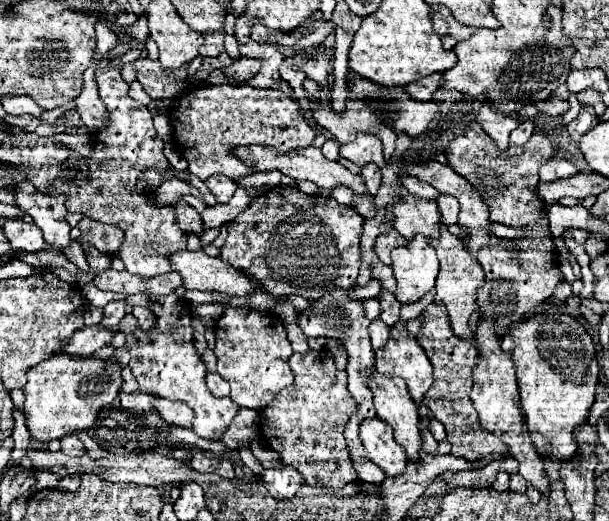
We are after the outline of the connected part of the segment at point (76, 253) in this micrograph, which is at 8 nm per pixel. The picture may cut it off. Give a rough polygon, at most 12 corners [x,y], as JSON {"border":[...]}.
{"border":[[78,241],[64,253],[81,271],[88,271],[86,255]]}

